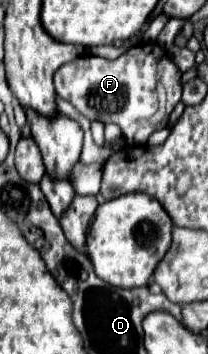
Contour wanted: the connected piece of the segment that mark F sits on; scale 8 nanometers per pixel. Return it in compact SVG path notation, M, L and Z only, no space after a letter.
M143 42L143 46L137 44L129 48L117 60L89 54L63 64L55 72L55 90L63 100L71 102L81 116L91 122L115 122L121 126L127 144L139 146L145 144L155 130L167 128L169 116L181 100L181 72L157 42Z

